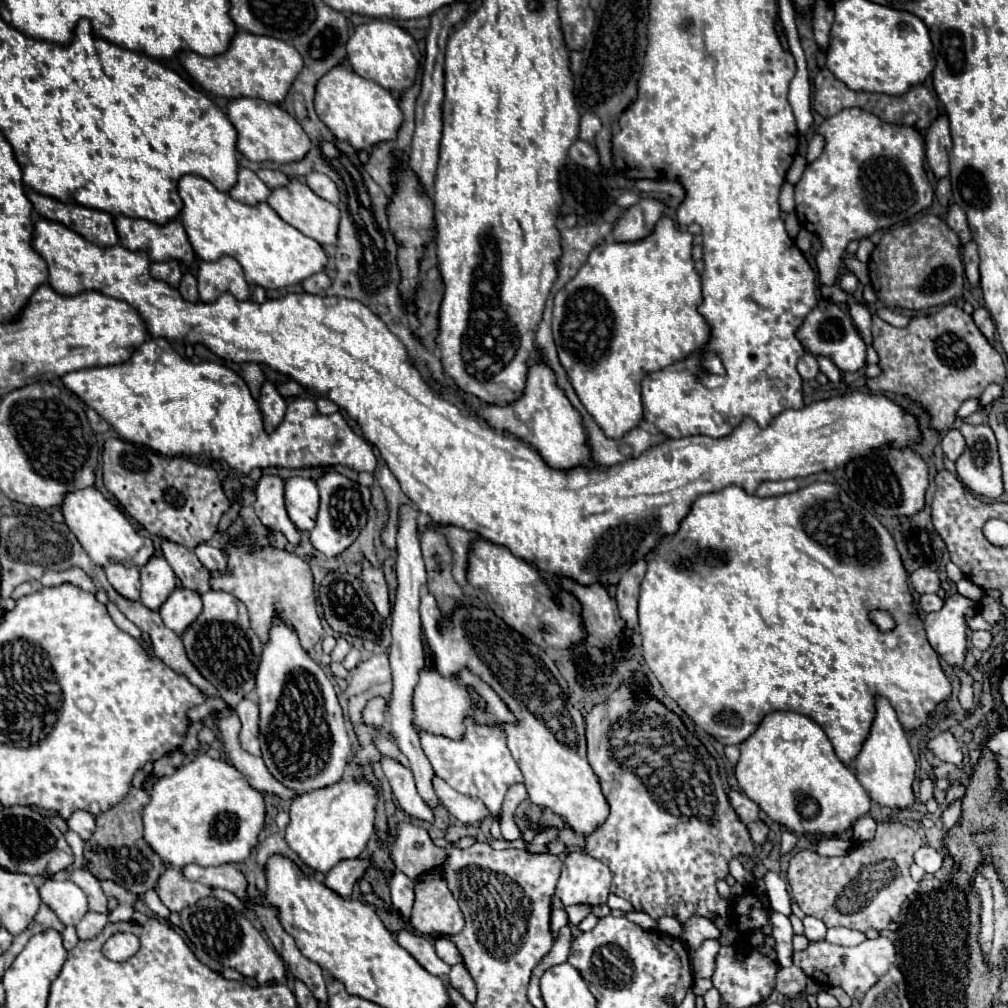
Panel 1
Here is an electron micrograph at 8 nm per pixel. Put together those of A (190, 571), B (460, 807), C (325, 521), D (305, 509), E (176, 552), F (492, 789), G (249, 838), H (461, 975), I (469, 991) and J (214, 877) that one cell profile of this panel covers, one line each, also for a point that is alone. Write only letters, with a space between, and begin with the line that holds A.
A E
B
C
D
F
G
H I
J

